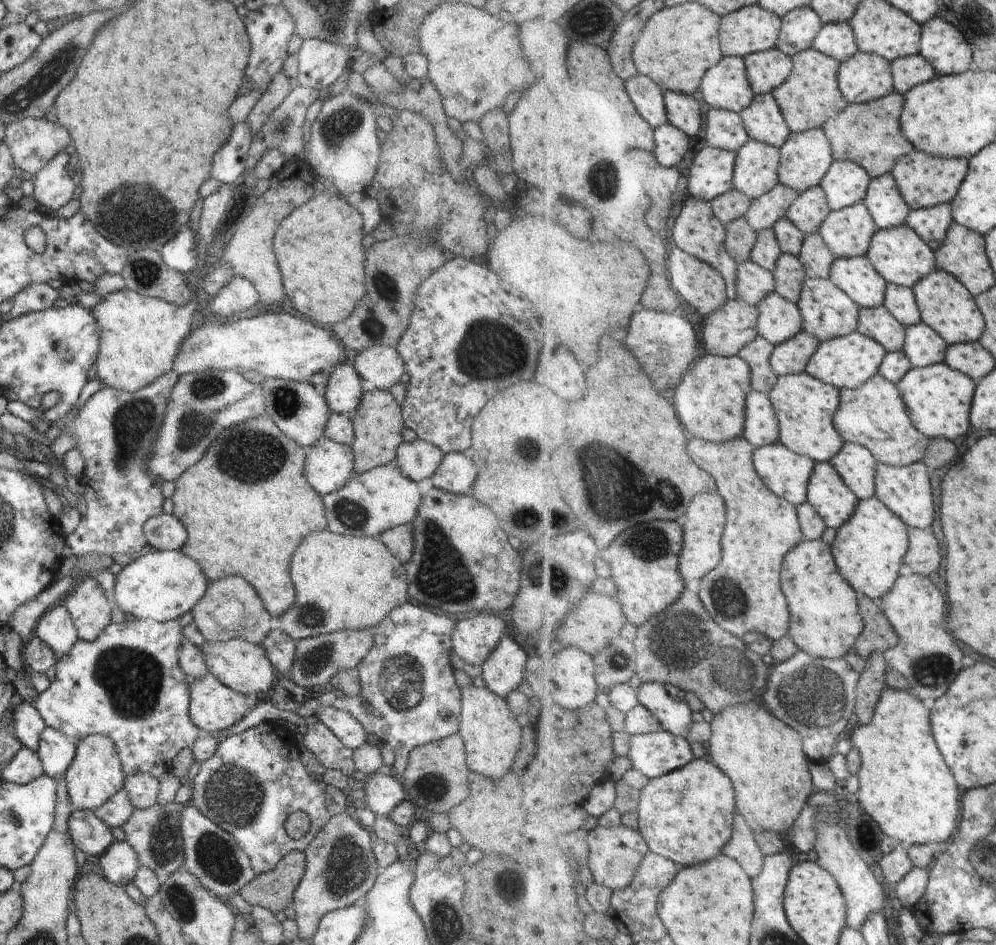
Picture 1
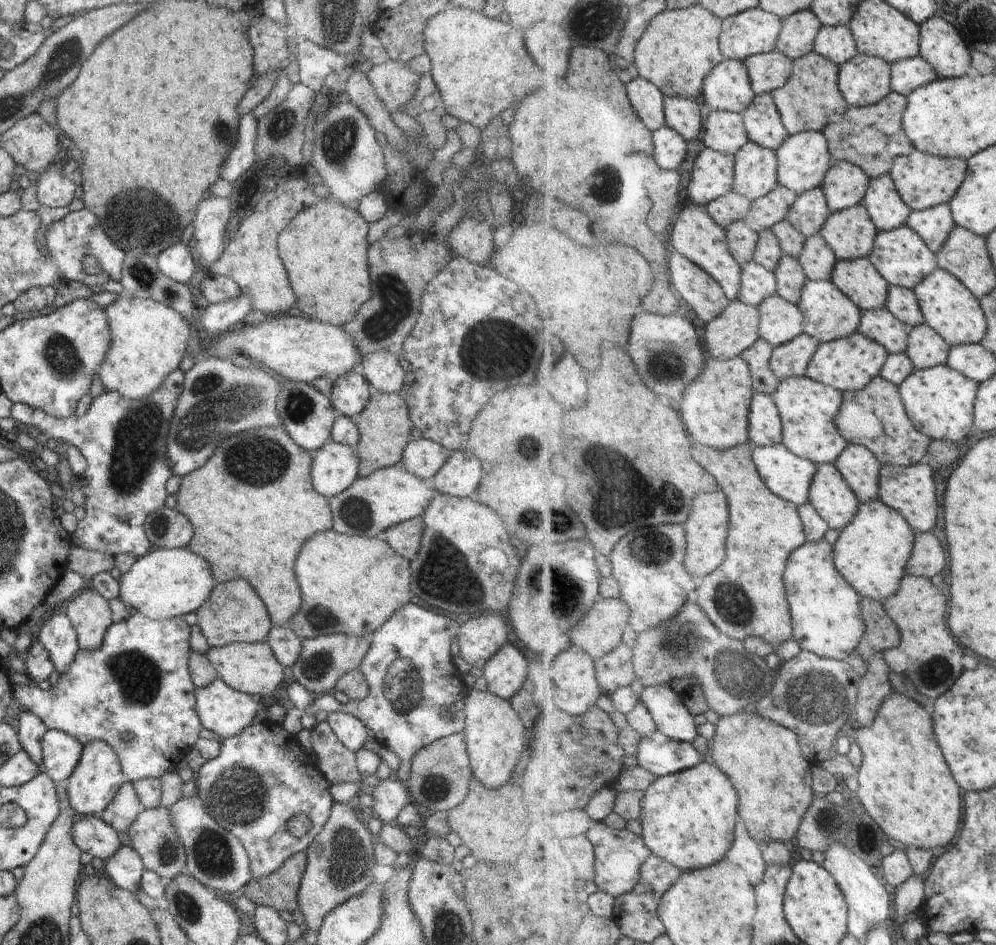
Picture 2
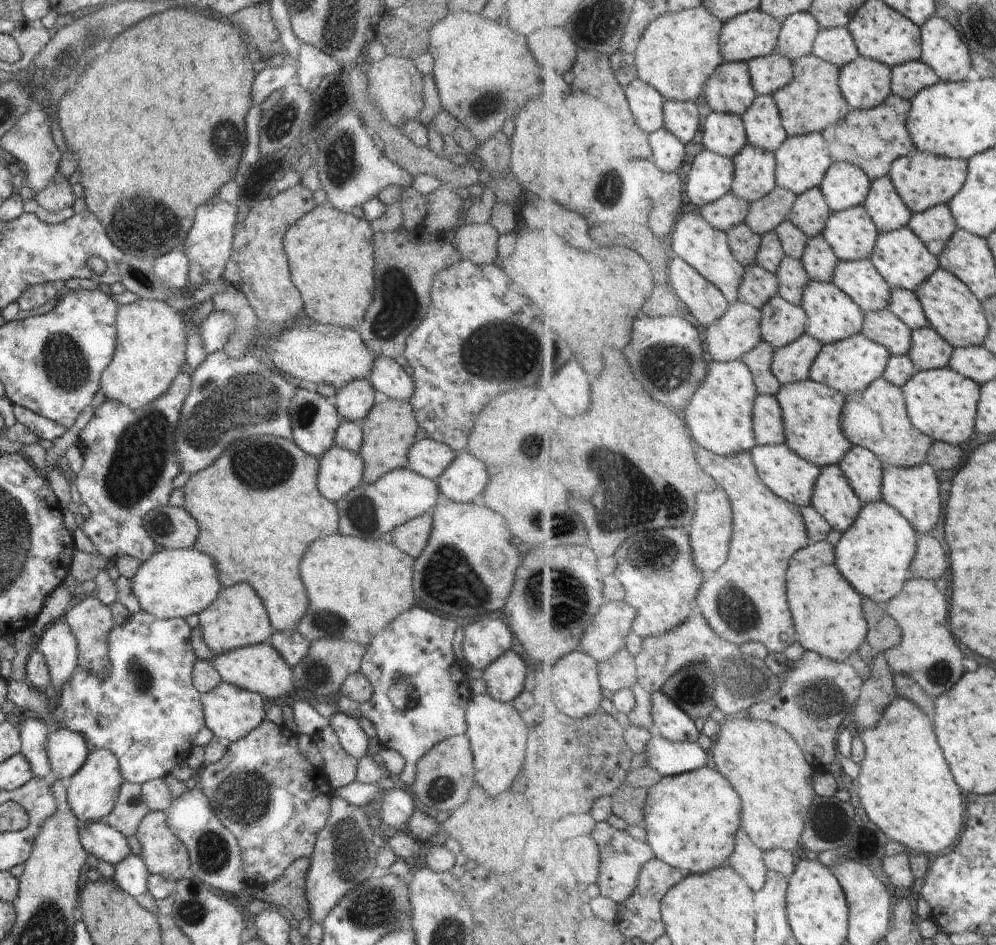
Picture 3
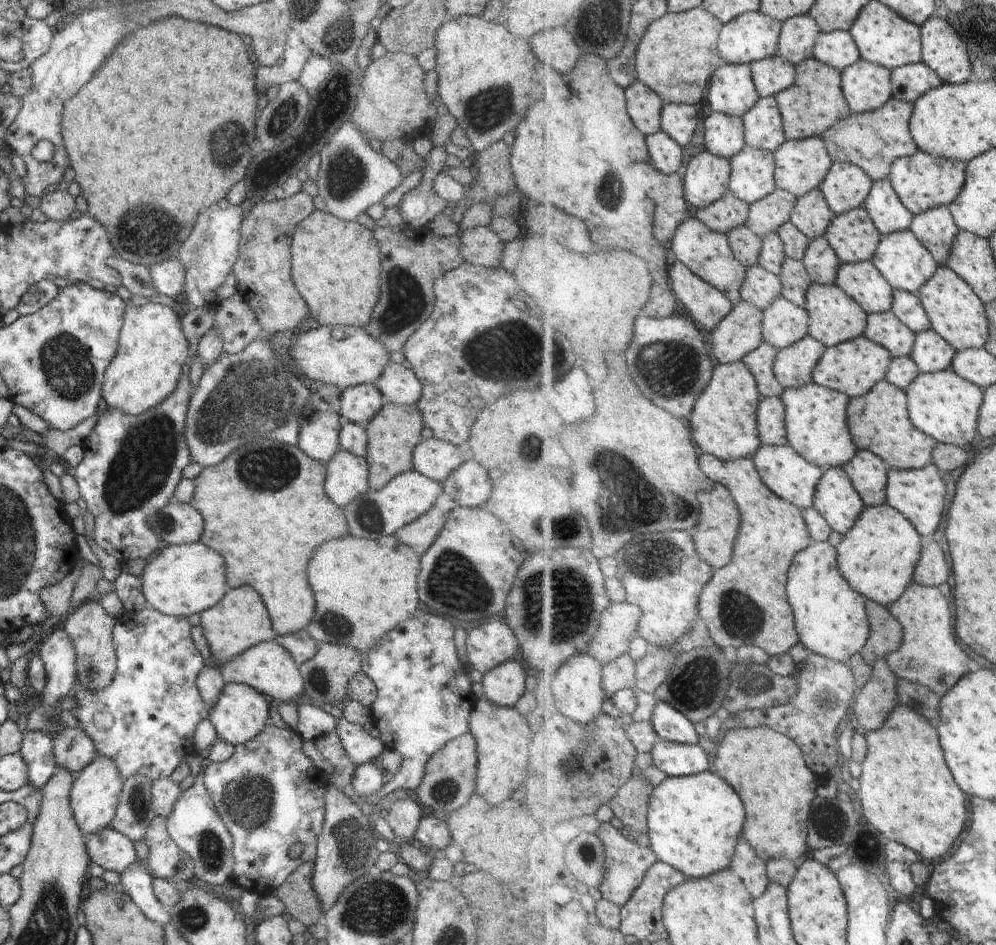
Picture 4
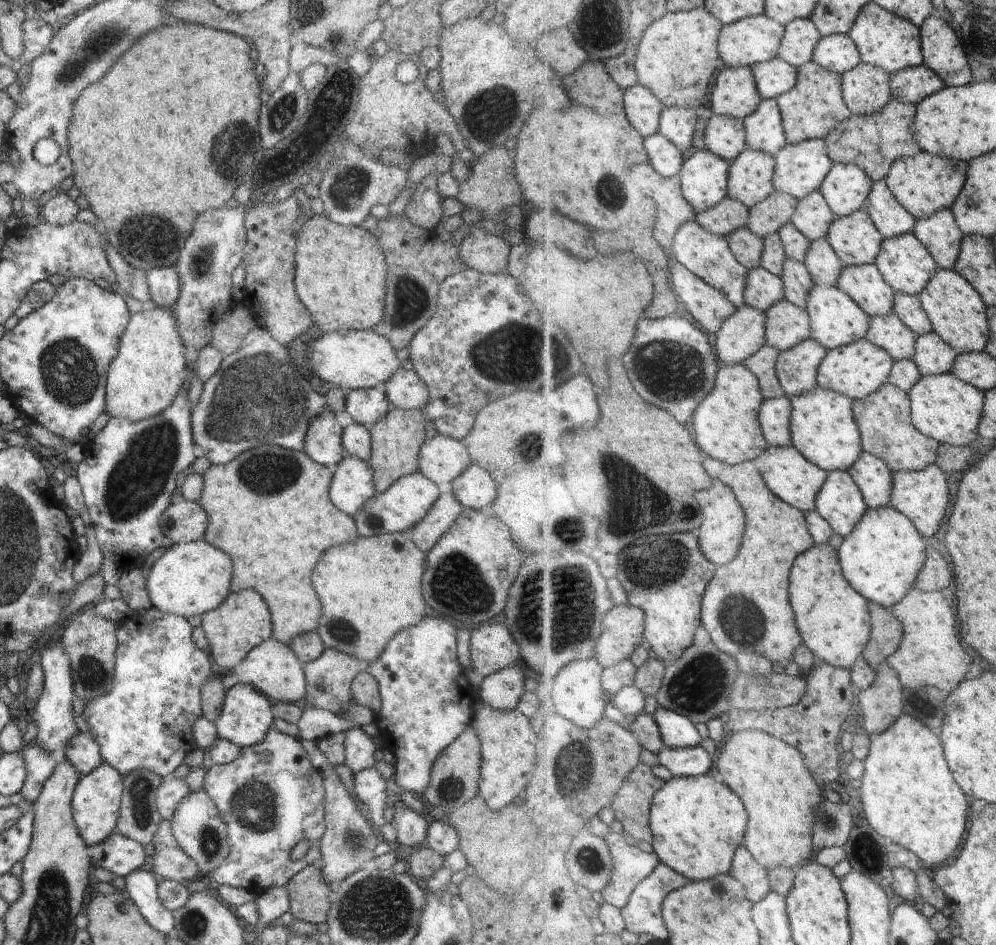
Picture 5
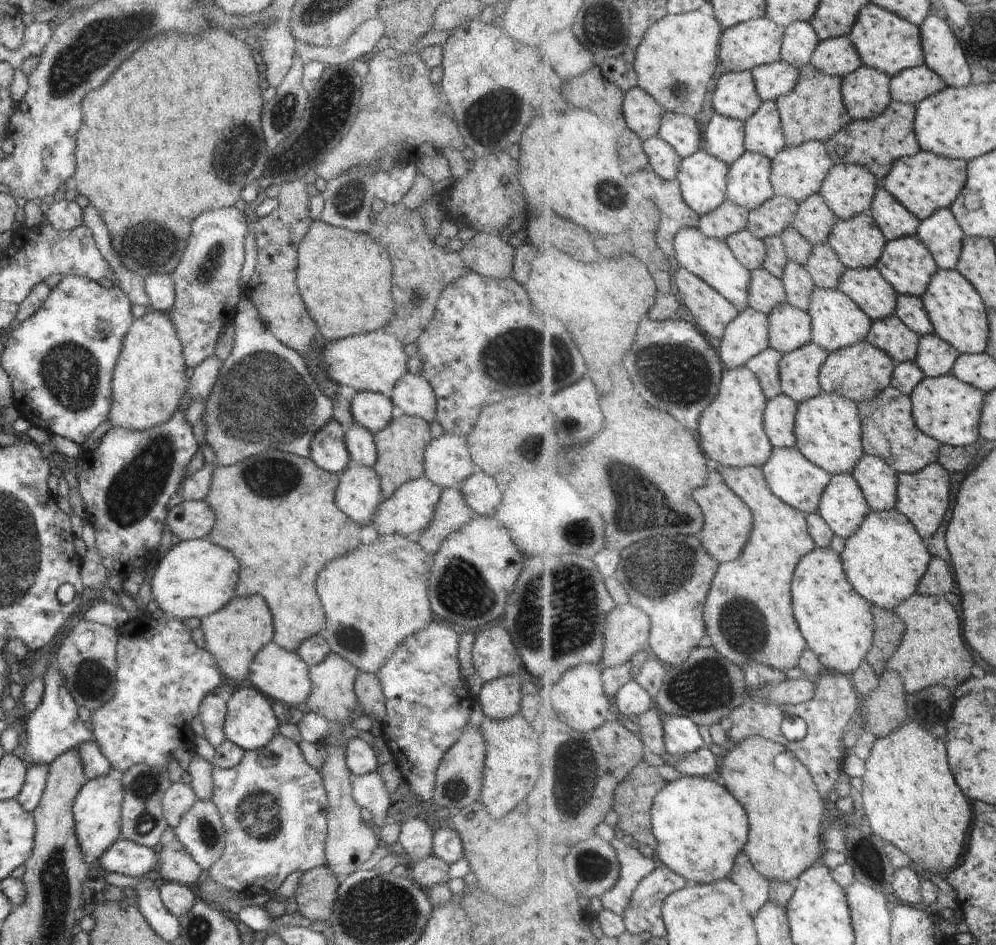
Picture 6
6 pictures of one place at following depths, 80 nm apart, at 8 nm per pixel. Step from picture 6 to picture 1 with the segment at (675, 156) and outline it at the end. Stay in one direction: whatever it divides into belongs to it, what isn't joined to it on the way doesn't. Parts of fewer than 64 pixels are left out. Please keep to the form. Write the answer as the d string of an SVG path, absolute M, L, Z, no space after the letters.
M670 122L655 130L655 140L657 160L666 167L680 164L693 148L692 138Z

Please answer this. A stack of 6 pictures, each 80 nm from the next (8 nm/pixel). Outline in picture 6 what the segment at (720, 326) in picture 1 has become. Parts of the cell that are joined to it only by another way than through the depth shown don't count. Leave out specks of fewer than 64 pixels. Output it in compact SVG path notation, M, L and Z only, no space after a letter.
M751 306L742 312L721 340L721 357L729 369L748 364L771 346L771 318Z

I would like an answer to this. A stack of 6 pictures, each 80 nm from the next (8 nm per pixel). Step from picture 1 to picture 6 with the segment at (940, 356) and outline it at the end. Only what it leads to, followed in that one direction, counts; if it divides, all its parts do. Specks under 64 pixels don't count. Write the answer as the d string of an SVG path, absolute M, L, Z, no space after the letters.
M937 332L923 336L918 364L926 377L952 375L961 352Z

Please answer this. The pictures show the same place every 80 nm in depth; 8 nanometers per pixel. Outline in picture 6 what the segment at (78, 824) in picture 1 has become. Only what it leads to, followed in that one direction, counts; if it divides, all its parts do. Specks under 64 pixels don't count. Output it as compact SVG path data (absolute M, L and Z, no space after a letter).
M118 837L110 848L98 858L104 870L140 878L141 876L155 876L158 870L159 858L150 847Z

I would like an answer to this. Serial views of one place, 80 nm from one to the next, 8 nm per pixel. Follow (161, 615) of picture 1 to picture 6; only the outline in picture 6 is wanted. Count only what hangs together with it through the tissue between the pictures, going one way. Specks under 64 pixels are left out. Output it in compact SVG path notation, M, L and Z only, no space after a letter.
M208 538L175 541L166 555L158 562L151 580L152 599L156 600L164 613L170 613L177 619L202 618L220 610L234 598L235 586L238 582L240 564L228 549L215 545Z

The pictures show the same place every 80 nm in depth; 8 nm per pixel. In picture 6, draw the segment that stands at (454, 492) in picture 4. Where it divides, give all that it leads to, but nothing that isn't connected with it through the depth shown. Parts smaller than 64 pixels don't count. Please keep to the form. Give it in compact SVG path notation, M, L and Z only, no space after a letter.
M478 466L457 487L463 500L478 515L493 516L502 498L501 479L482 472Z

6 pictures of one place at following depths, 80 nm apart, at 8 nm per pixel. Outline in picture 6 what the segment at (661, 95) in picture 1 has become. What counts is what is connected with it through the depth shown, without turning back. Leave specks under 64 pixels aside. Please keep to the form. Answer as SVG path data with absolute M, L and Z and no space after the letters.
M638 86L625 95L625 115L627 122L644 141L661 134L664 115L663 105L647 90Z

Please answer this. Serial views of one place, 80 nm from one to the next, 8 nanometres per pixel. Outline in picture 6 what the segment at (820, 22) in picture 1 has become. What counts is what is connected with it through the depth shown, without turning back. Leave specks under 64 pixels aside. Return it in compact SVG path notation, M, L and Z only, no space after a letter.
M796 21L787 28L783 59L799 69L806 67L813 62L813 56L821 41L819 32L811 21Z

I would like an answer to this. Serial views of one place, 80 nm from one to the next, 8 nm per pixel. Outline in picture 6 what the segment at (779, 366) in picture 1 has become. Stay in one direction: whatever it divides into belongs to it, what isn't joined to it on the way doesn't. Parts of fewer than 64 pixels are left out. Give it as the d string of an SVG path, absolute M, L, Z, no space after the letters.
M814 341L785 354L781 360L783 392L797 403L822 394L821 372L829 356L829 350Z

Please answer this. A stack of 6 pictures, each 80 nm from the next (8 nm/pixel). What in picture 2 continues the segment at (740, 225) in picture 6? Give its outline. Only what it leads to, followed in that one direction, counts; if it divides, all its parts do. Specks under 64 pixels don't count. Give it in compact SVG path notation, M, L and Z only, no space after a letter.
M733 191L719 200L713 201L707 208L711 216L724 229L739 221L745 221L751 215L753 201L741 193Z

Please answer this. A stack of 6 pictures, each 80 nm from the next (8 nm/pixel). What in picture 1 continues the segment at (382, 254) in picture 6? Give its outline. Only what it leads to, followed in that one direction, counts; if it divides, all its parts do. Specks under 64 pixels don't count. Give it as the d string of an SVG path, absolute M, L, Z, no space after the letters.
M334 191L317 192L312 200L290 212L274 234L274 254L282 272L284 292L288 300L294 304L292 312L312 318L320 324L340 324L345 322L366 295L364 288L365 250L362 240L365 236L362 216L356 207L350 205L345 197Z

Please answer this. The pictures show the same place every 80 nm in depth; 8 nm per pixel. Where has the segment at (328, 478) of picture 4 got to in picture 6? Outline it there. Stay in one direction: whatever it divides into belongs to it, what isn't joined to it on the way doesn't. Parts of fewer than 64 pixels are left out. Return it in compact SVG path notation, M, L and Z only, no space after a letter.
M350 462L338 478L339 485L334 495L338 508L362 528L367 526L378 504L384 500L374 467Z

